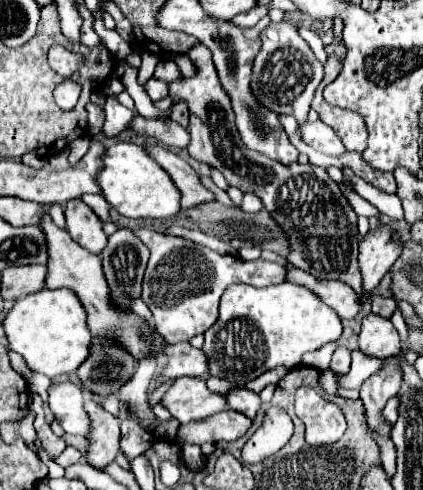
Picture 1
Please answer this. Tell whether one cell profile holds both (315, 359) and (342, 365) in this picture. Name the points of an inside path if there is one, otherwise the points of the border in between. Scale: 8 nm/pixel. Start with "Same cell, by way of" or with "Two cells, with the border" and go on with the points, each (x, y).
Two cells, with the border (329, 369), (333, 353), (337, 350), (338, 346)

